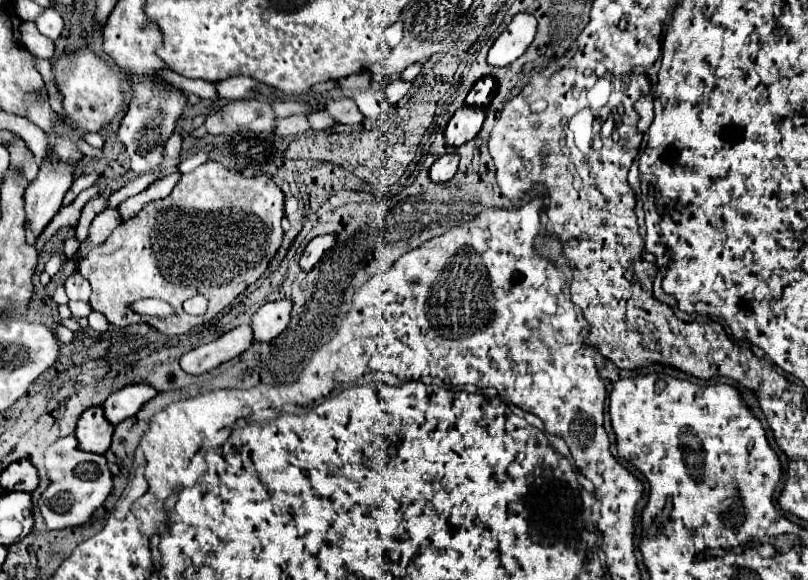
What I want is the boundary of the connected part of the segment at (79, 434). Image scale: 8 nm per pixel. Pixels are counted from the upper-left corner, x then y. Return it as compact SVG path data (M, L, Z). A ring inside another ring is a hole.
M100 406L86 410L76 426L76 438L80 442L80 448L94 454L104 454L108 450L112 432L114 426L104 418Z

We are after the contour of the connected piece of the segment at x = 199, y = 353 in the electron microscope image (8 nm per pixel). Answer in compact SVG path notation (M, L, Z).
M238 326L214 342L198 346L180 358L180 368L188 374L204 374L222 362L242 354L252 344L250 326Z

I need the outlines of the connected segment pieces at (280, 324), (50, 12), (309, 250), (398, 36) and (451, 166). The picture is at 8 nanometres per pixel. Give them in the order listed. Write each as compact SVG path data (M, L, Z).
M276 300L260 306L260 310L252 316L252 332L254 342L268 342L276 338L290 320L292 302L290 300Z
M44 8L44 12L36 18L36 28L40 34L44 34L50 40L56 40L62 34L64 20L58 14L56 8Z
M318 236L318 238L314 238L314 240L310 240L308 242L308 246L306 246L306 250L304 250L304 254L302 254L302 258L300 258L300 262L298 262L298 266L300 266L300 270L304 270L304 272L310 272L312 268L314 268L314 264L322 258L322 254L334 244L334 236Z
M402 20L394 22L394 24L384 32L384 36L386 36L386 40L388 40L390 46L396 46L396 44L402 40L402 36L404 36L404 22L402 22Z
M446 154L440 160L436 160L430 168L430 180L432 182L448 182L456 170L458 170L458 154Z

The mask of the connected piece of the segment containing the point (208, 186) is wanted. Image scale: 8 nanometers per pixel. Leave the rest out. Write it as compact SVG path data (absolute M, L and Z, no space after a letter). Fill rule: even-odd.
M206 162L198 166L194 172L180 178L170 196L146 204L134 218L120 222L104 244L94 246L78 260L78 272L92 286L90 306L96 312L102 312L114 326L146 322L166 336L186 334L196 324L202 324L222 312L242 290L266 272L282 242L282 208L282 190L272 182L272 178L244 178L220 162ZM196 294L208 300L208 310L204 316L190 316L182 310L182 302ZM138 298L166 300L174 306L176 316L168 320L136 316L130 310L130 302Z

